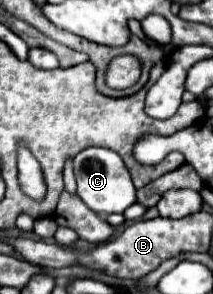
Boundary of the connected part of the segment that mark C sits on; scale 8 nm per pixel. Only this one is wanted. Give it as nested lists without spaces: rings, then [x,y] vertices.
[[[87,147],[75,155],[75,179],[77,179],[77,195],[83,203],[95,213],[123,213],[129,205],[135,203],[135,187],[131,183],[131,175],[123,163],[123,159],[111,149]]]

